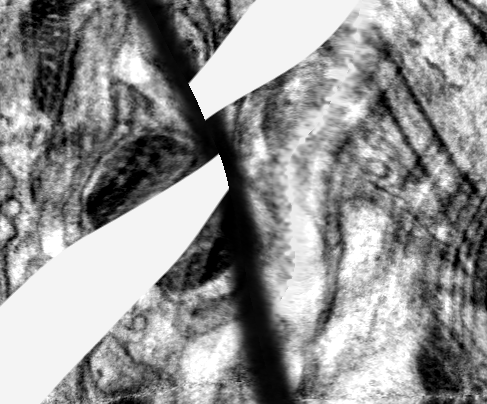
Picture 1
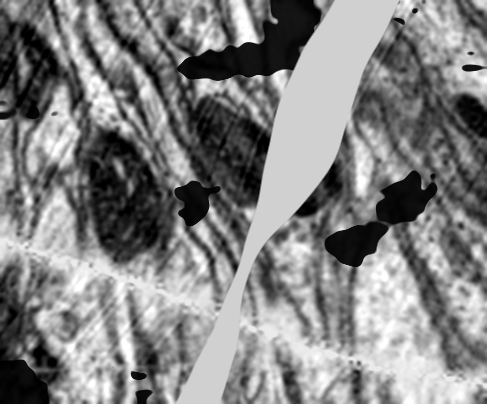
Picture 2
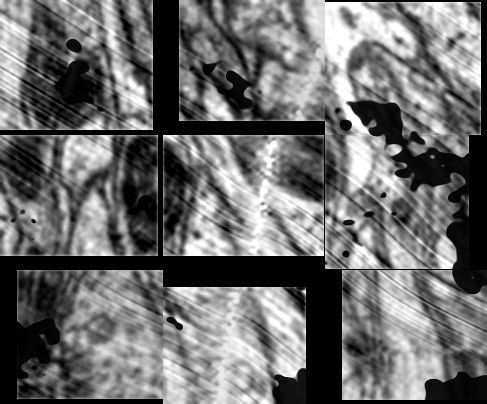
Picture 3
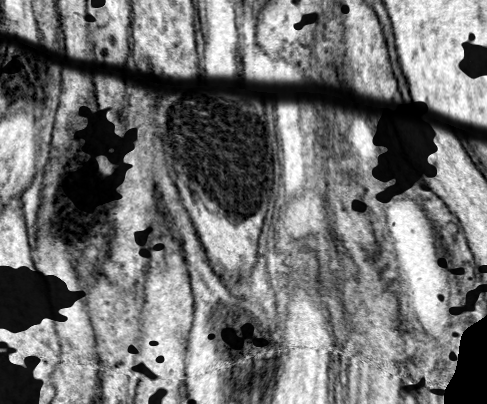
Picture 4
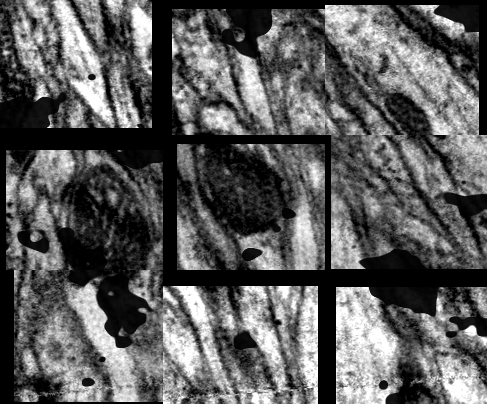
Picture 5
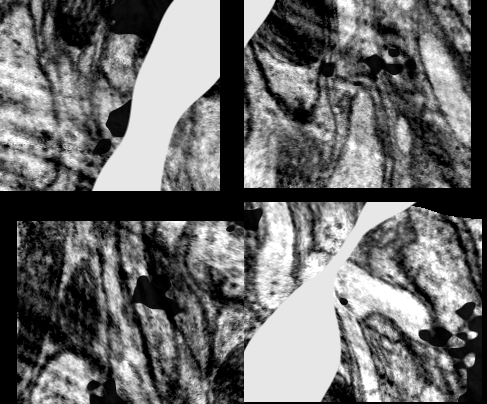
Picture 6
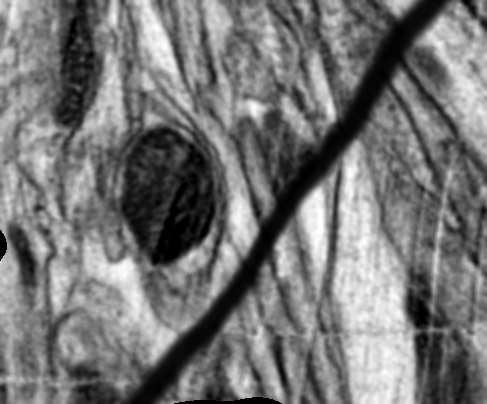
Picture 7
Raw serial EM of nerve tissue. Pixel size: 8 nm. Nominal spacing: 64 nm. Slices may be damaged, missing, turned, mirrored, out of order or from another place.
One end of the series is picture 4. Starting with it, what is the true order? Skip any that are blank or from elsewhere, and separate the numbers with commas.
4, 6, 3, 2, 5, 7, 1

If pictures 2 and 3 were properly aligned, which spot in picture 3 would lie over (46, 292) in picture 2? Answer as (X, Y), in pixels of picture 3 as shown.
(83, 299)

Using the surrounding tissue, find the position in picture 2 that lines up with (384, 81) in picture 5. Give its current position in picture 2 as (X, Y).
(451, 75)

